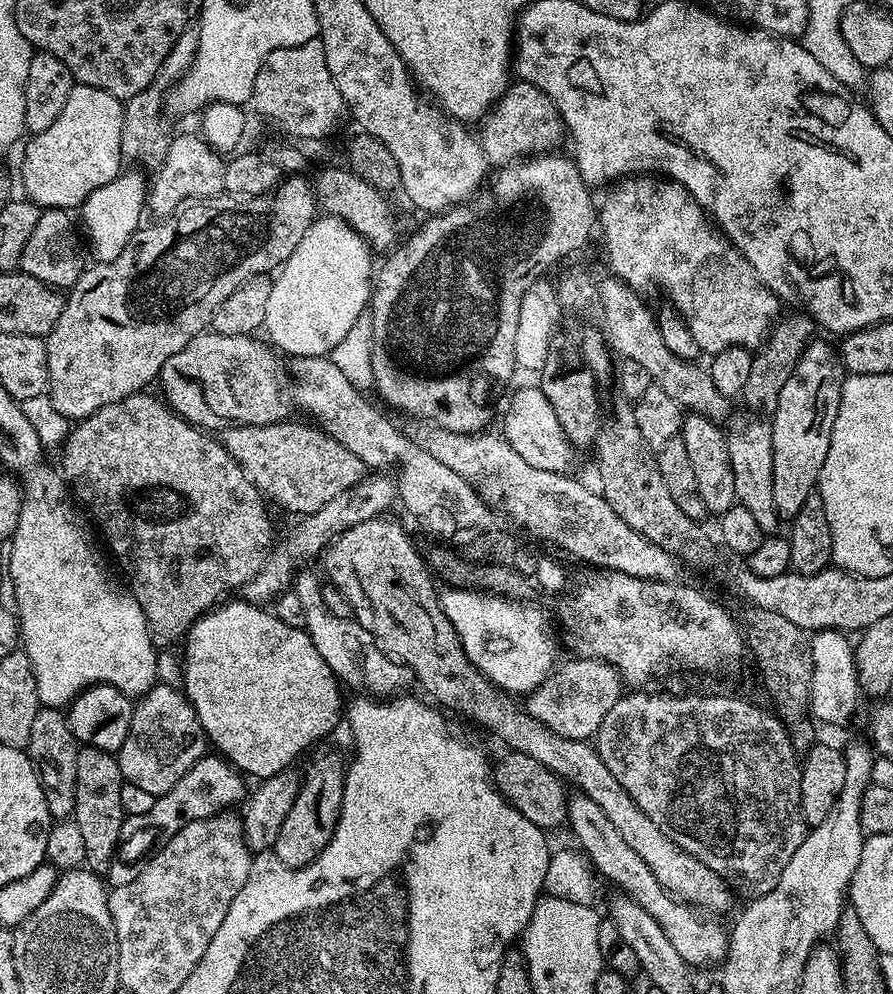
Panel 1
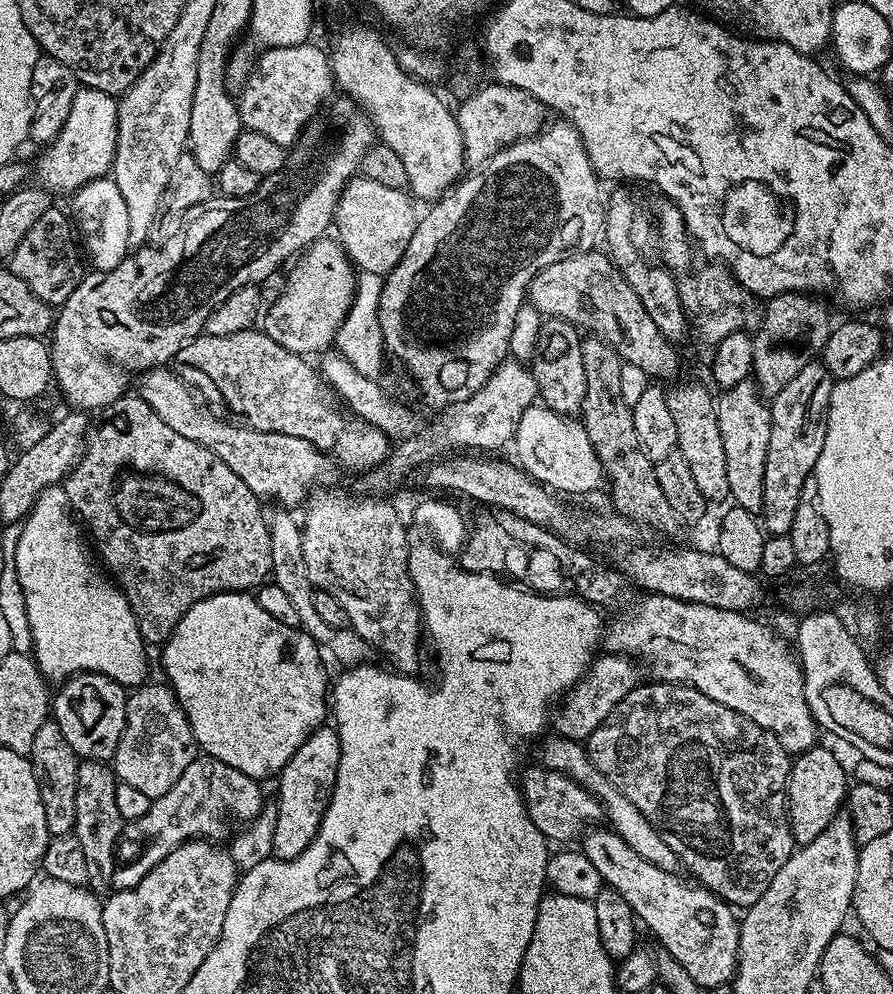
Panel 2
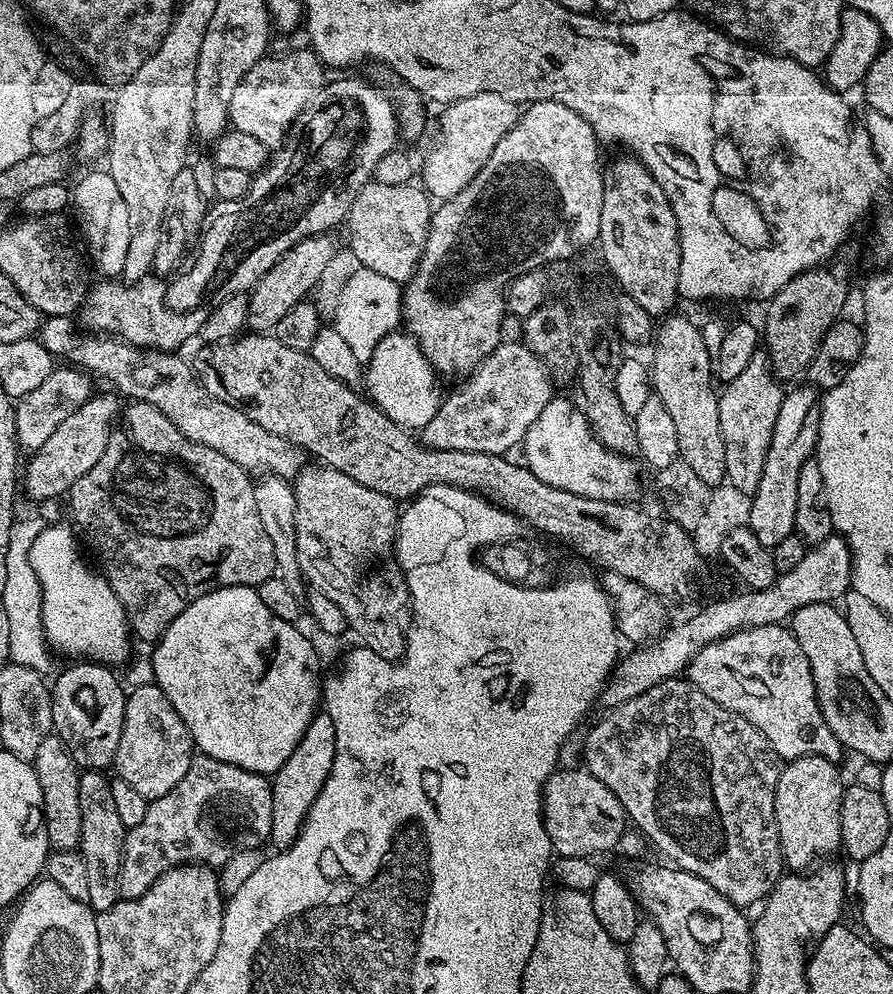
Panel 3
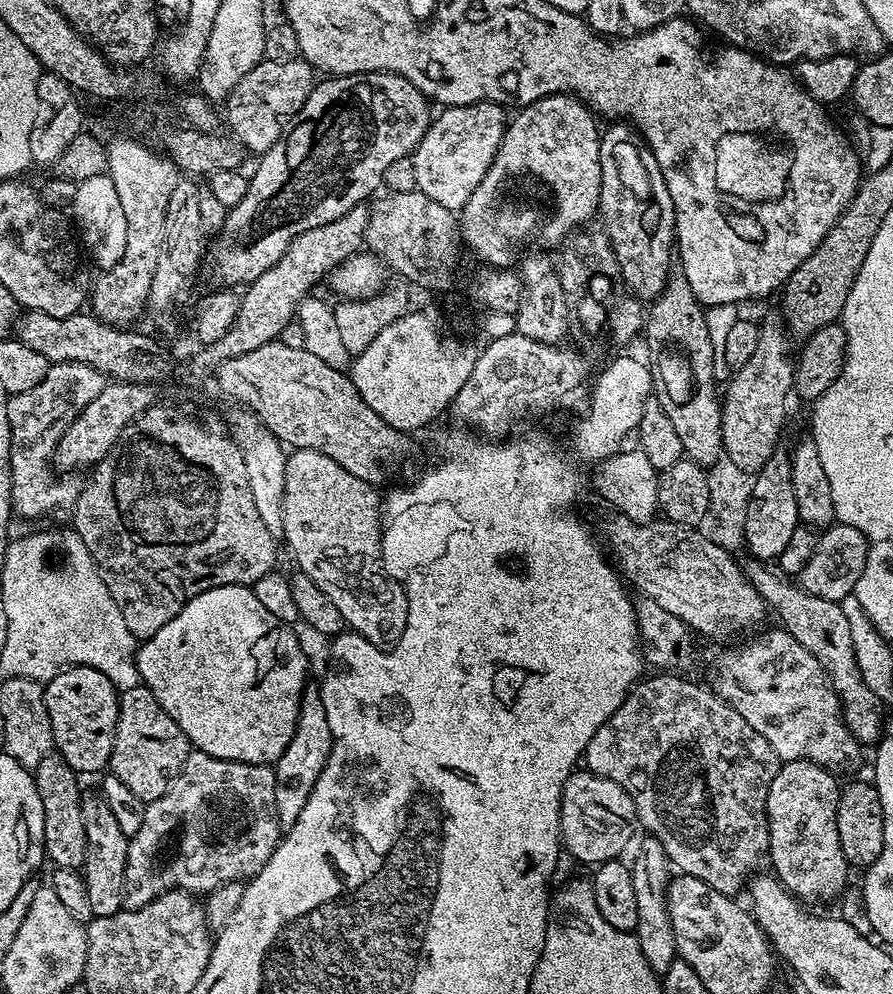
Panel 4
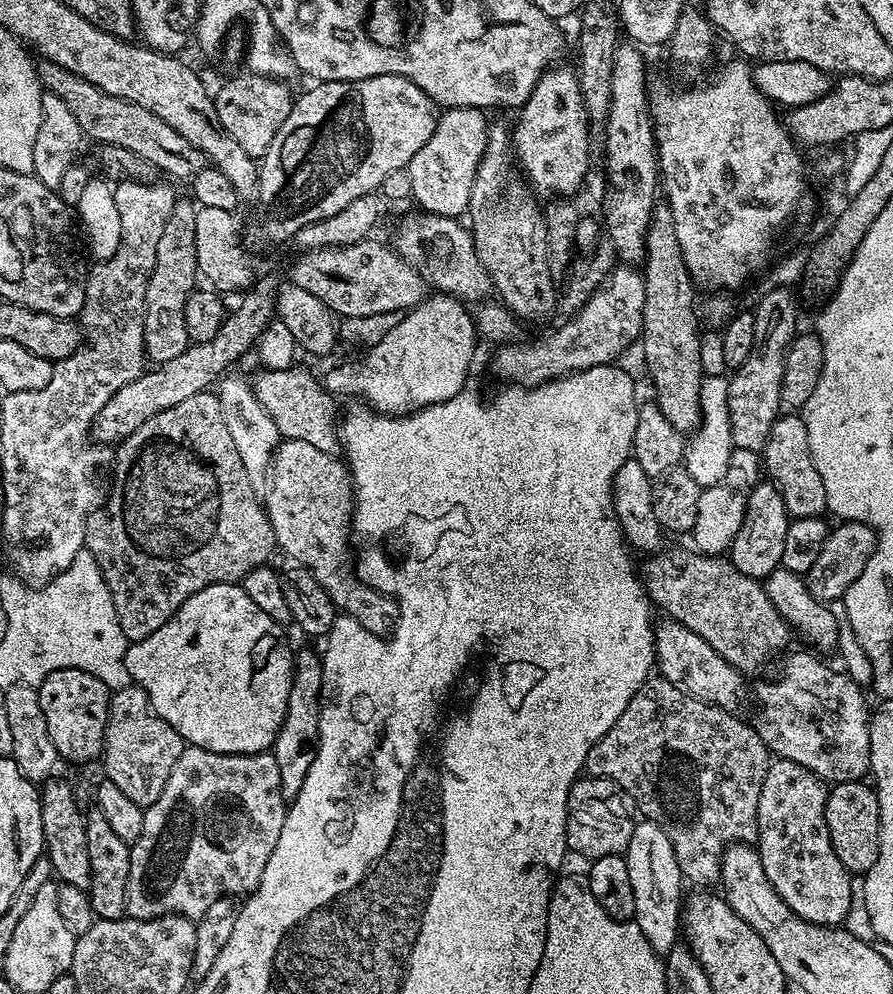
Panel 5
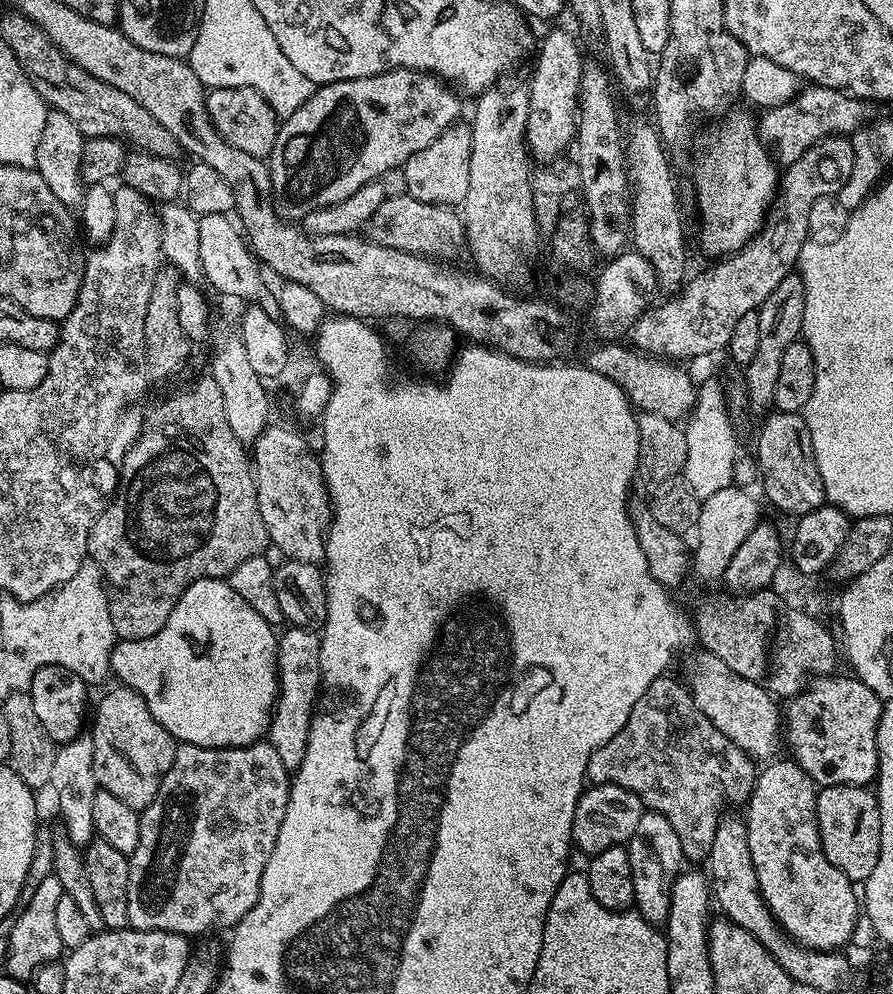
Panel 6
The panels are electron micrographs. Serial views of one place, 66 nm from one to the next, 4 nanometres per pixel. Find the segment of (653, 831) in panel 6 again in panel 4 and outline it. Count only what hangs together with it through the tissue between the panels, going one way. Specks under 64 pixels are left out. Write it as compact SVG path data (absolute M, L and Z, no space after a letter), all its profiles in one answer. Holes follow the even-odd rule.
M644 838L640 849L636 852L636 864L631 865L634 878L634 898L638 901L638 926L636 937L642 946L642 954L646 954L646 962L662 974L670 970L672 963L677 960L674 930L670 926L668 913L668 882L670 879L670 861L662 842Z

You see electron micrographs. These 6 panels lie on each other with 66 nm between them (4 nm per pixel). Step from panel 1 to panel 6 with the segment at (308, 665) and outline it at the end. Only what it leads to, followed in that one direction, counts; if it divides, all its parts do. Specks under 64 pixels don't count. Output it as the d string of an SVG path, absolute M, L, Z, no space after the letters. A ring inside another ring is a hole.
M227 579L199 580L185 590L180 601L174 606L174 610L170 610L170 618L166 618L166 626L162 626L158 634L141 640L120 640L117 643L115 650L112 651L112 676L120 679L117 681L123 687L133 688L150 706L150 714L154 714L156 721L172 735L173 740L180 744L193 744L207 748L244 748L247 744L257 743L267 733L268 723L272 720L272 708L276 705L278 687L276 679L277 639L277 629L268 624L266 618L256 613L241 596L234 594Z

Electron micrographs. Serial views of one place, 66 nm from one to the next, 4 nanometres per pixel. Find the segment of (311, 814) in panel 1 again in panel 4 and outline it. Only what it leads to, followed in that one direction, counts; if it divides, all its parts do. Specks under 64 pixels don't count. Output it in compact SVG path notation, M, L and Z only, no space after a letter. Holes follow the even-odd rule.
M309 682L304 685L304 693L300 699L300 713L294 738L290 738L290 746L282 750L282 758L278 758L274 765L274 806L278 806L281 829L290 829L298 822L298 814L302 814L306 806L306 798L310 798L314 782L318 782L318 774L326 766L326 758L330 758L332 742L330 718L326 718L326 706L322 706L320 685Z

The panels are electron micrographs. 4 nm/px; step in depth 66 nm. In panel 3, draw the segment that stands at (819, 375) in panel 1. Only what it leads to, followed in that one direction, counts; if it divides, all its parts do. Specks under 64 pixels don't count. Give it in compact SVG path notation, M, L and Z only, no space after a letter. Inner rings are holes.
M804 382L801 388L791 388L785 391L784 401L778 410L778 422L774 422L774 438L770 442L770 450L766 450L766 466L762 466L762 478L756 491L751 493L752 505L748 508L746 520L746 527L769 550L776 548L782 538L793 535L796 531L798 478L802 474L802 466L813 459L820 433L821 397L817 389L808 382Z

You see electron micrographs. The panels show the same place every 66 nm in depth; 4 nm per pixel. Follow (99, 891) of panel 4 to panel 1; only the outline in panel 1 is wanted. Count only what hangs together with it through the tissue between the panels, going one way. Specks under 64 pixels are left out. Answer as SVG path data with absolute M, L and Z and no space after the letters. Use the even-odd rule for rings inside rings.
M92 747L80 748L74 819L86 845L84 864L97 874L107 873L114 859L112 851L122 840L120 831L126 823L122 810L122 786L125 782L119 759L113 753Z

